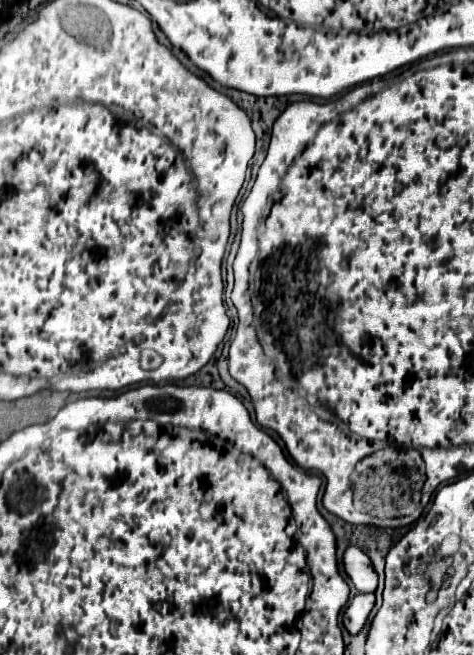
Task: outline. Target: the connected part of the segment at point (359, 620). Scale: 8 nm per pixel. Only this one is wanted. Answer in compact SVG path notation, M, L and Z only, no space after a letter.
M355 594L347 602L343 614L343 626L349 630L349 634L357 634L363 628L373 604L375 604L375 594Z

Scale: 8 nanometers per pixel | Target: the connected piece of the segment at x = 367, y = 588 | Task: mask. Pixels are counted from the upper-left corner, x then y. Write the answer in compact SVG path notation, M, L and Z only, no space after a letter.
M347 546L343 552L343 566L353 582L353 586L359 592L375 592L377 588L377 574L373 570L373 564L369 556L357 548L357 546Z

